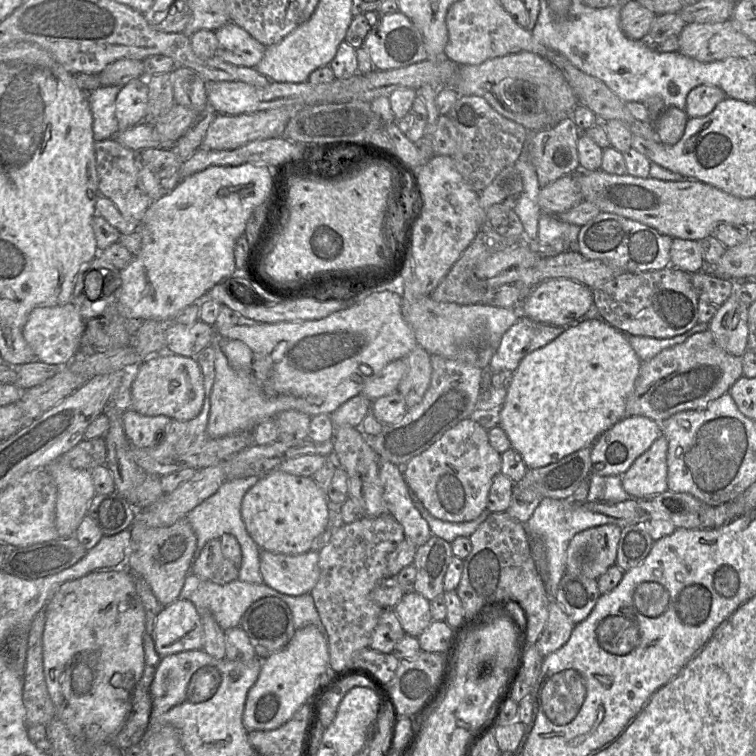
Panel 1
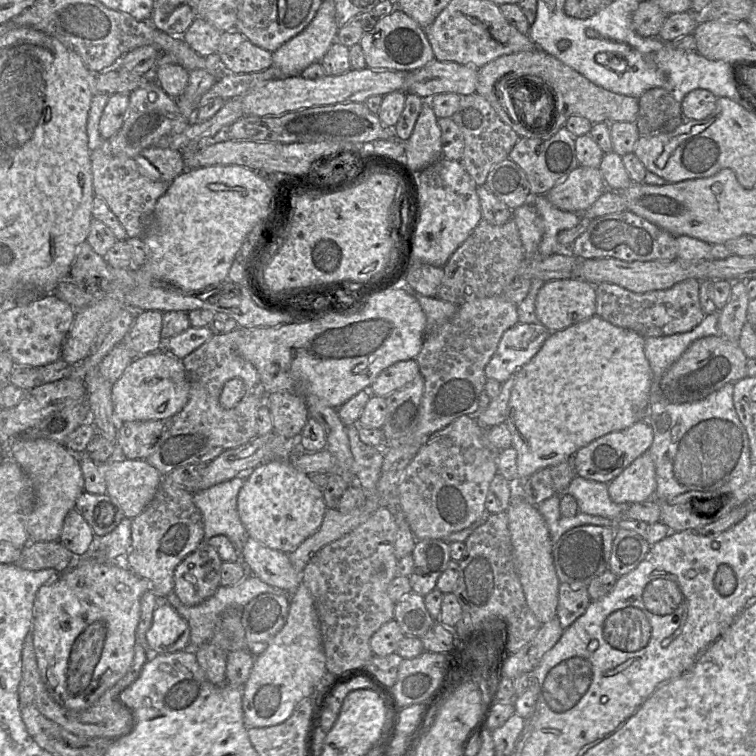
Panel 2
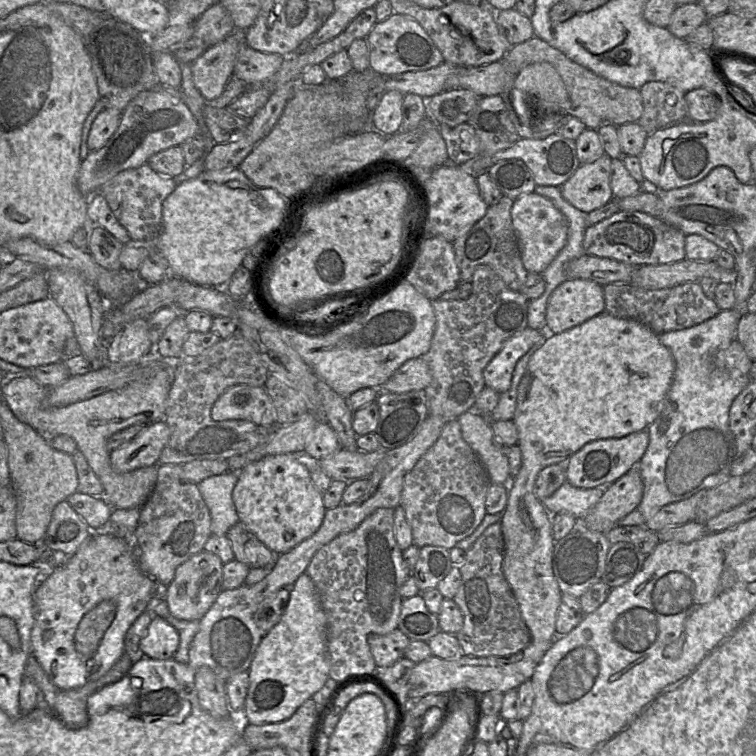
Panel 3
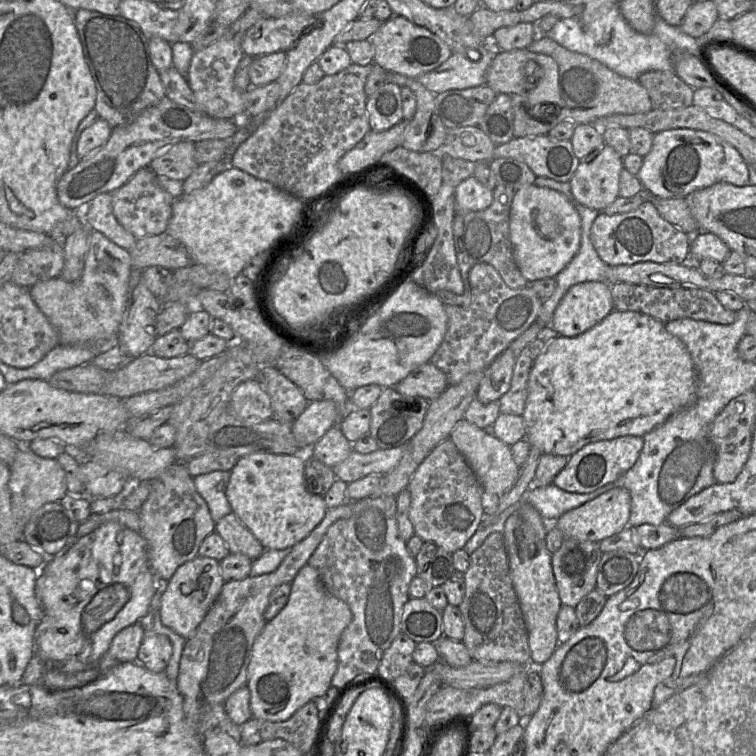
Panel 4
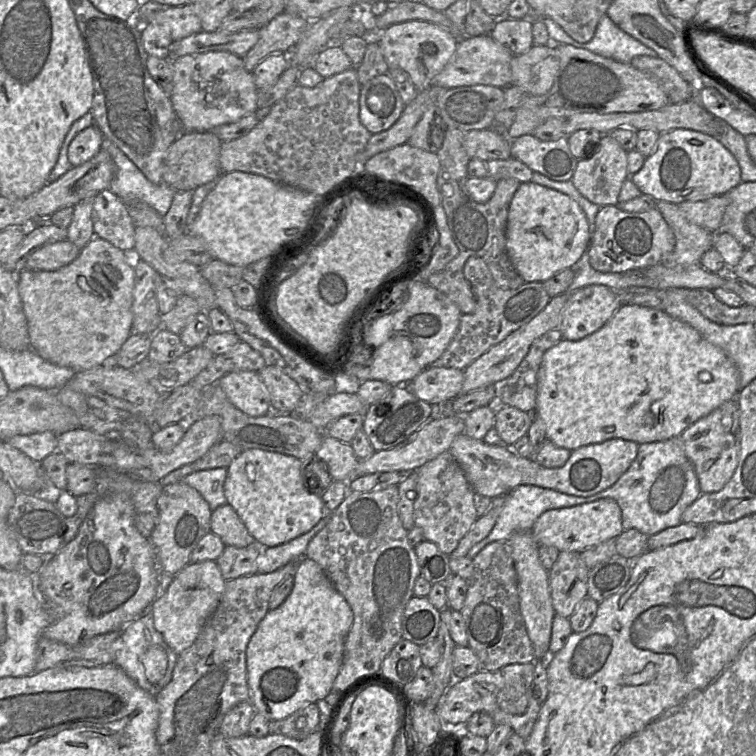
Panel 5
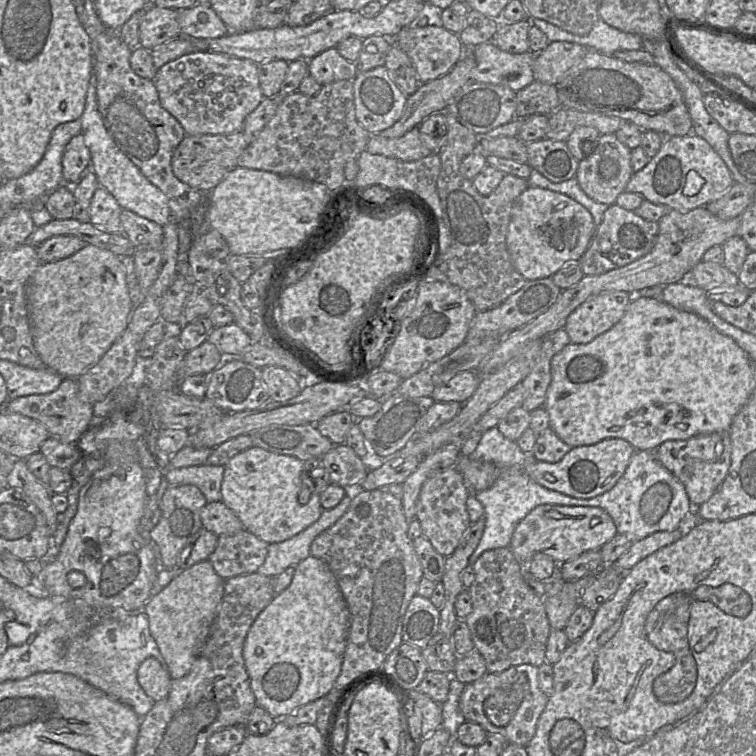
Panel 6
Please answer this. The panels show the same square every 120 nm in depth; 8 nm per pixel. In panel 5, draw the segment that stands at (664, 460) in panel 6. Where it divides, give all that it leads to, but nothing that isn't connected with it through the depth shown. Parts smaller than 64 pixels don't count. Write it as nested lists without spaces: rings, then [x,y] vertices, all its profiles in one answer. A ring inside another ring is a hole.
[[[737,398],[723,403],[711,413],[692,424],[678,437],[683,443],[687,458],[693,464],[701,492],[712,493],[720,491],[733,476],[739,462],[740,427]]]

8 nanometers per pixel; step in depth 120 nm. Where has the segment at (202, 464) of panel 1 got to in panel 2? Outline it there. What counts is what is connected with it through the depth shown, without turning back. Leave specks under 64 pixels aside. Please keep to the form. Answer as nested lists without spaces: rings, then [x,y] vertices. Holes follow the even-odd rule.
[[[237,328],[226,334],[214,335],[212,339],[181,360],[189,383],[188,402],[179,413],[164,421],[165,427],[155,450],[146,459],[150,465],[160,472],[163,478],[175,469],[186,465],[208,464],[224,451],[242,446],[258,436],[257,411],[265,402],[266,392],[256,368],[239,355],[239,339],[243,337],[245,331],[247,329]],[[232,379],[243,381],[245,393],[235,407],[224,409],[219,403],[219,397],[225,383]]]

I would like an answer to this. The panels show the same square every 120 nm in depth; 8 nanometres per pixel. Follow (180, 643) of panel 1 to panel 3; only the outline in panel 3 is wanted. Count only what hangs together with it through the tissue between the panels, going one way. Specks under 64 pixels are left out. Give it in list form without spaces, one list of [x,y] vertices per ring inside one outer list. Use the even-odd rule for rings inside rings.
[[[154,616],[140,641],[145,657],[156,660],[173,658],[179,646],[178,631],[163,618]]]

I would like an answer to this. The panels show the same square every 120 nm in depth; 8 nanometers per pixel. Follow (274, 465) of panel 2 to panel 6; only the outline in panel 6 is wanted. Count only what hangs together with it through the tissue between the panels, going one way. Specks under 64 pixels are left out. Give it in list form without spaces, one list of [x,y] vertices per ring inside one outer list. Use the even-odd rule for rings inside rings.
[[[252,446],[233,456],[224,466],[221,494],[223,503],[239,517],[244,528],[268,544],[287,540],[316,522],[323,508],[320,495],[313,491],[310,500],[301,504],[298,500],[302,488],[304,461],[290,455],[282,455]]]

